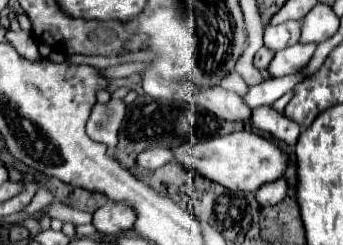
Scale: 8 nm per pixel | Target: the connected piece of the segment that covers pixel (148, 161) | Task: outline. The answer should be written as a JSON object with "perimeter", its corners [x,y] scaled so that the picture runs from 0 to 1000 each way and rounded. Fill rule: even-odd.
{"perimeter":[[[481,596],[434,604],[434,612],[411,620],[405,645],[399,645],[399,669],[417,678],[417,686],[429,686],[429,694],[469,686],[487,661],[499,661],[499,604],[481,604]]]}

